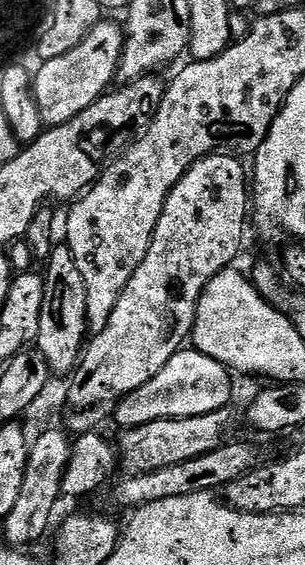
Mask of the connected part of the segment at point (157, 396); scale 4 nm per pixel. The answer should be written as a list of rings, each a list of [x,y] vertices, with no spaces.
[[[197,350],[188,352],[174,356],[156,378],[140,386],[140,390],[132,390],[118,403],[112,420],[119,424],[119,429],[139,428],[157,420],[177,420],[180,416],[203,416],[206,411],[215,412],[231,403],[230,369]]]

